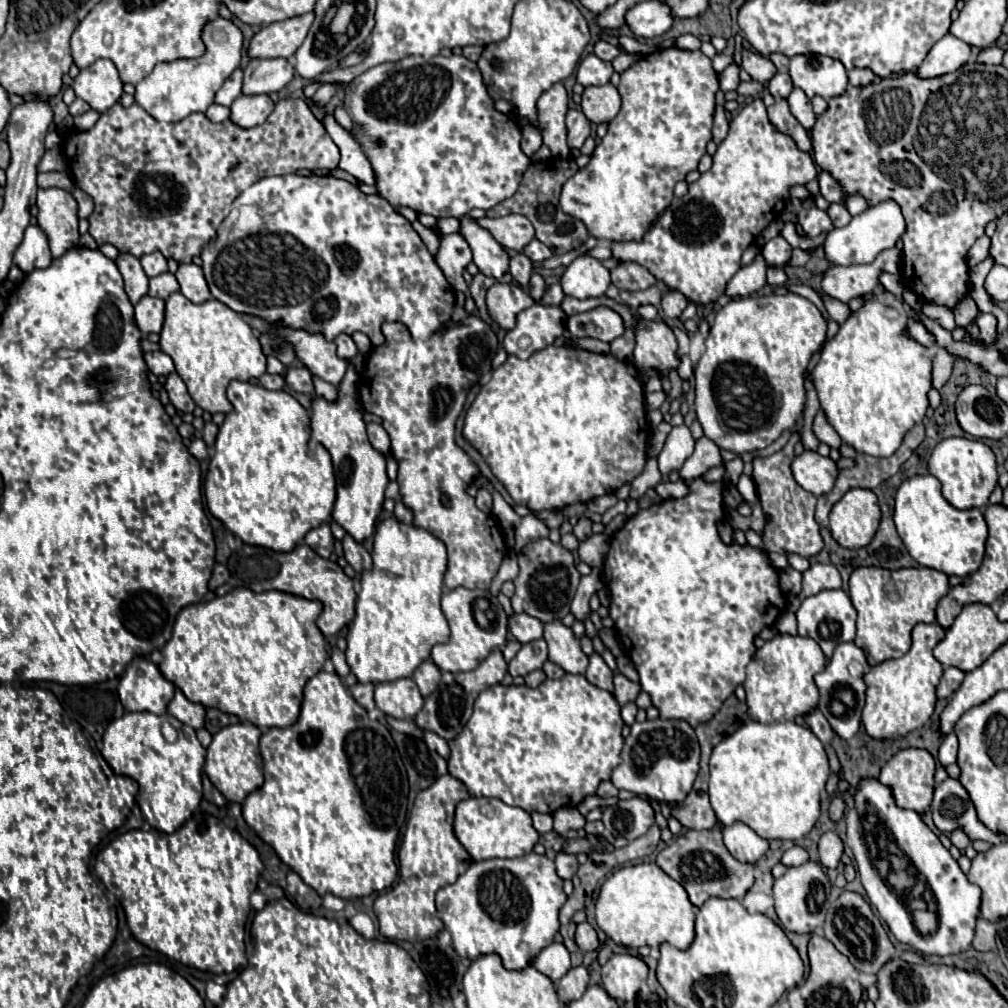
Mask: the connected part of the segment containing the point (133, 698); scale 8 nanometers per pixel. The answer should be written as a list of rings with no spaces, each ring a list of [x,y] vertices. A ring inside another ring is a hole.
[[[136,657],[118,683],[118,697],[126,711],[166,713],[174,685],[160,675],[160,669],[146,657]]]

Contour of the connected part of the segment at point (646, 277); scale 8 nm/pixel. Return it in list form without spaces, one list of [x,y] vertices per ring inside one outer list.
[[[618,263],[616,269],[612,269],[612,283],[618,289],[626,291],[644,291],[658,283],[658,279],[638,263]]]

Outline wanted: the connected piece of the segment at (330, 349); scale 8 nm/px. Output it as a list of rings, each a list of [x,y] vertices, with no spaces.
[[[242,315],[242,317],[246,319],[246,323],[250,323],[260,333],[274,329],[284,339],[288,339],[296,347],[296,353],[300,355],[300,361],[314,375],[322,377],[324,381],[328,381],[332,385],[338,385],[344,379],[344,375],[348,371],[348,361],[340,359],[336,355],[336,343],[334,341],[326,341],[322,335],[310,335],[306,331],[292,331],[292,329],[282,329],[282,327],[270,327],[262,319],[256,319],[256,317],[250,317],[250,315]]]

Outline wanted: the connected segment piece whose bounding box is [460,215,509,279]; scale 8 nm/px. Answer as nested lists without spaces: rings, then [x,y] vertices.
[[[460,217],[460,233],[472,249],[472,261],[486,277],[499,279],[509,271],[508,253],[472,217]]]

